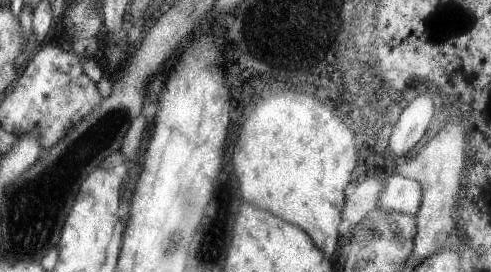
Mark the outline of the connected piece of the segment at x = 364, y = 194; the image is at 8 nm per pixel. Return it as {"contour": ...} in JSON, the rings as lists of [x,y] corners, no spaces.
{"contour":[[[369,177],[365,182],[357,183],[356,186],[352,187],[352,192],[347,195],[343,220],[351,222],[352,227],[354,227],[377,206],[379,192],[381,192],[381,178]]]}

